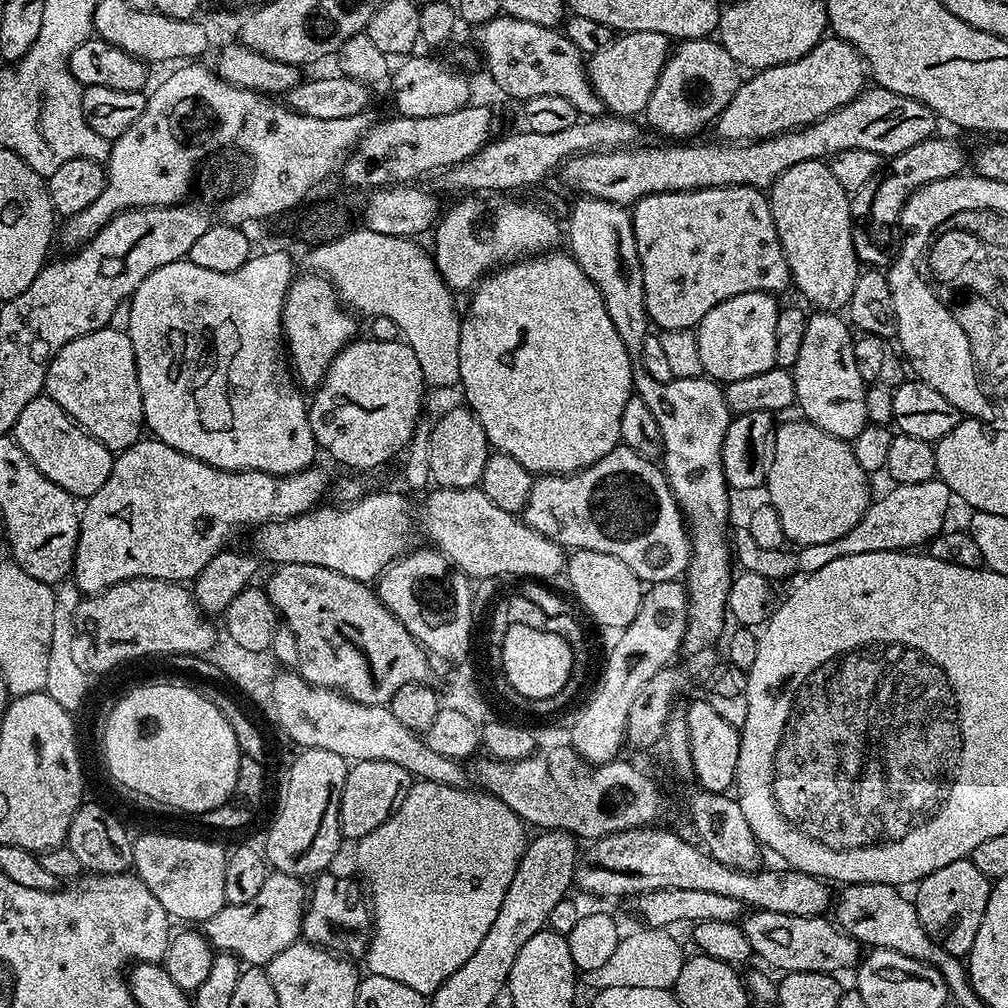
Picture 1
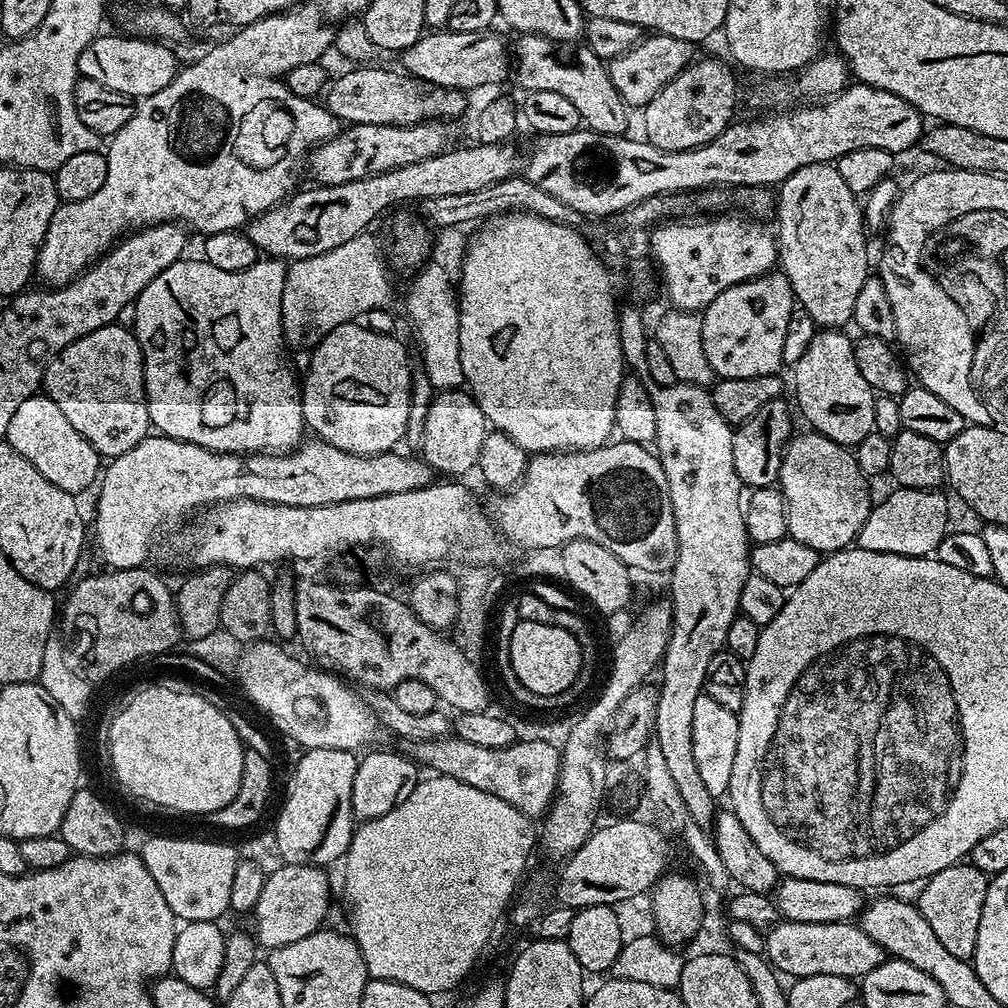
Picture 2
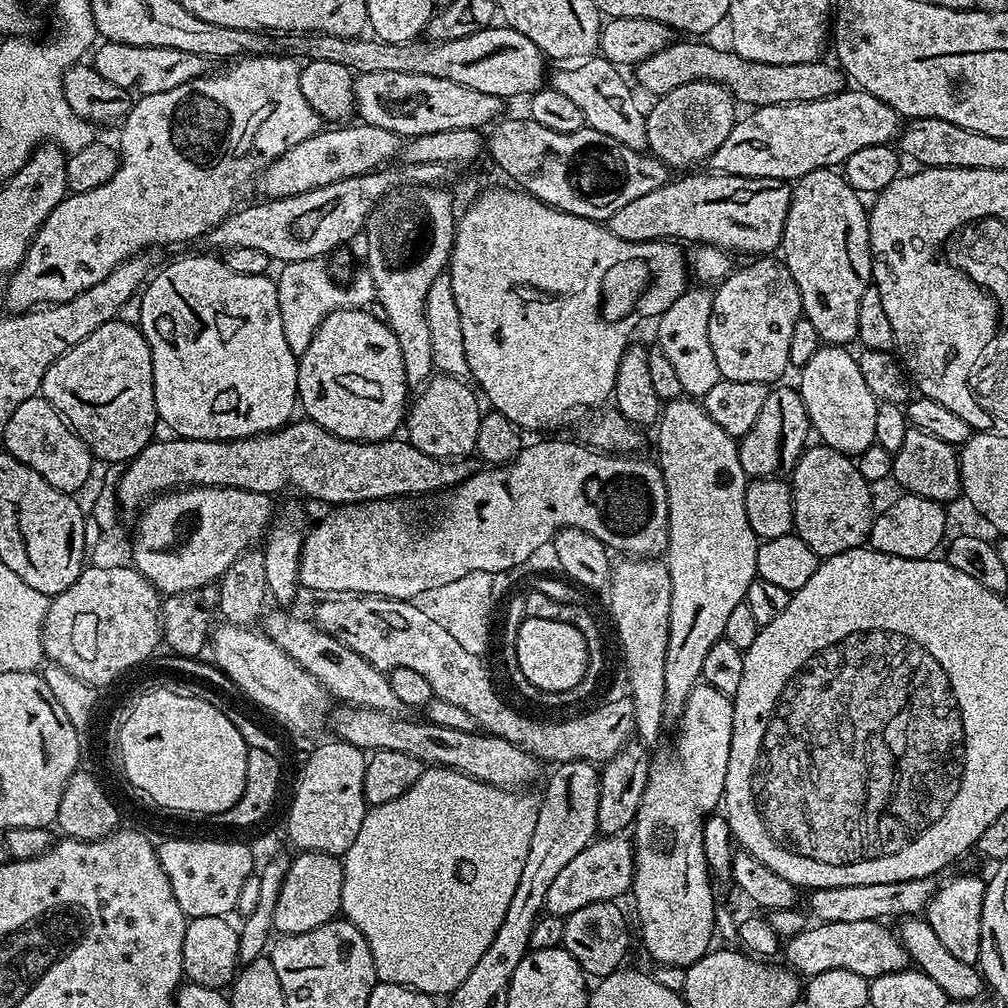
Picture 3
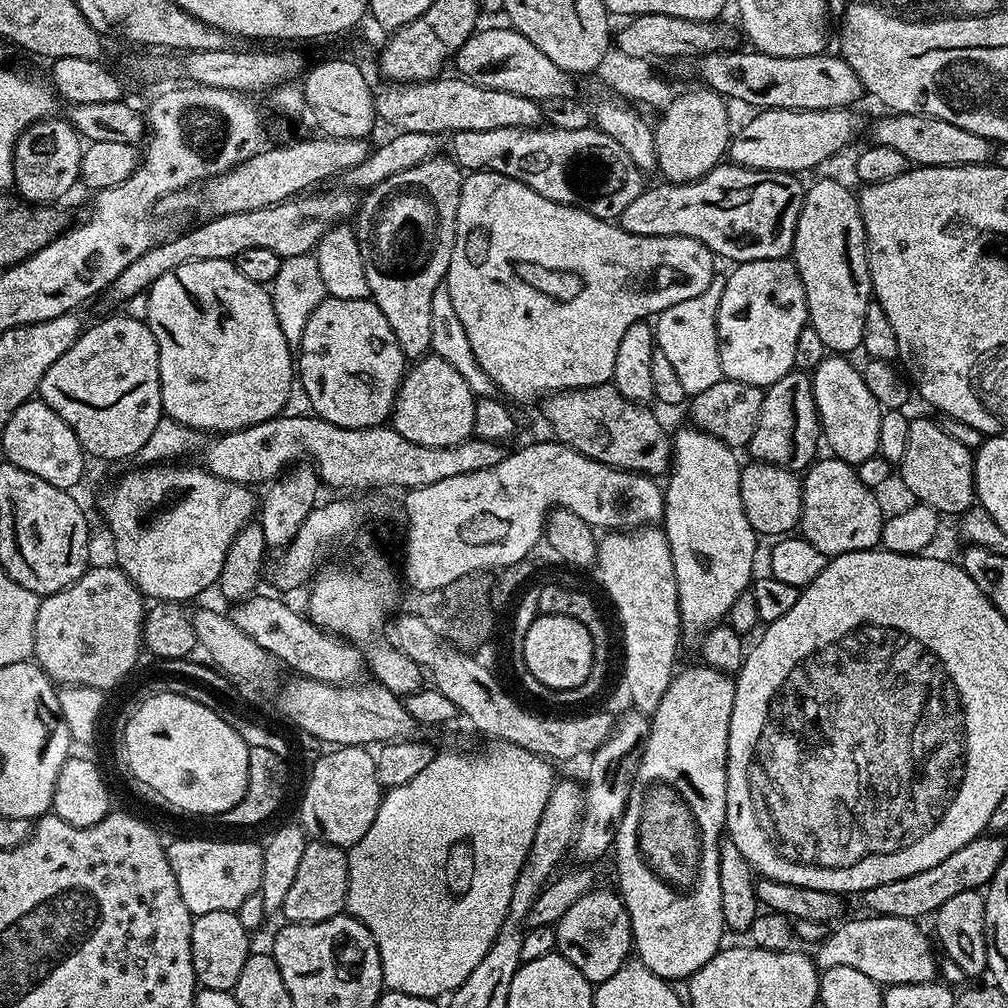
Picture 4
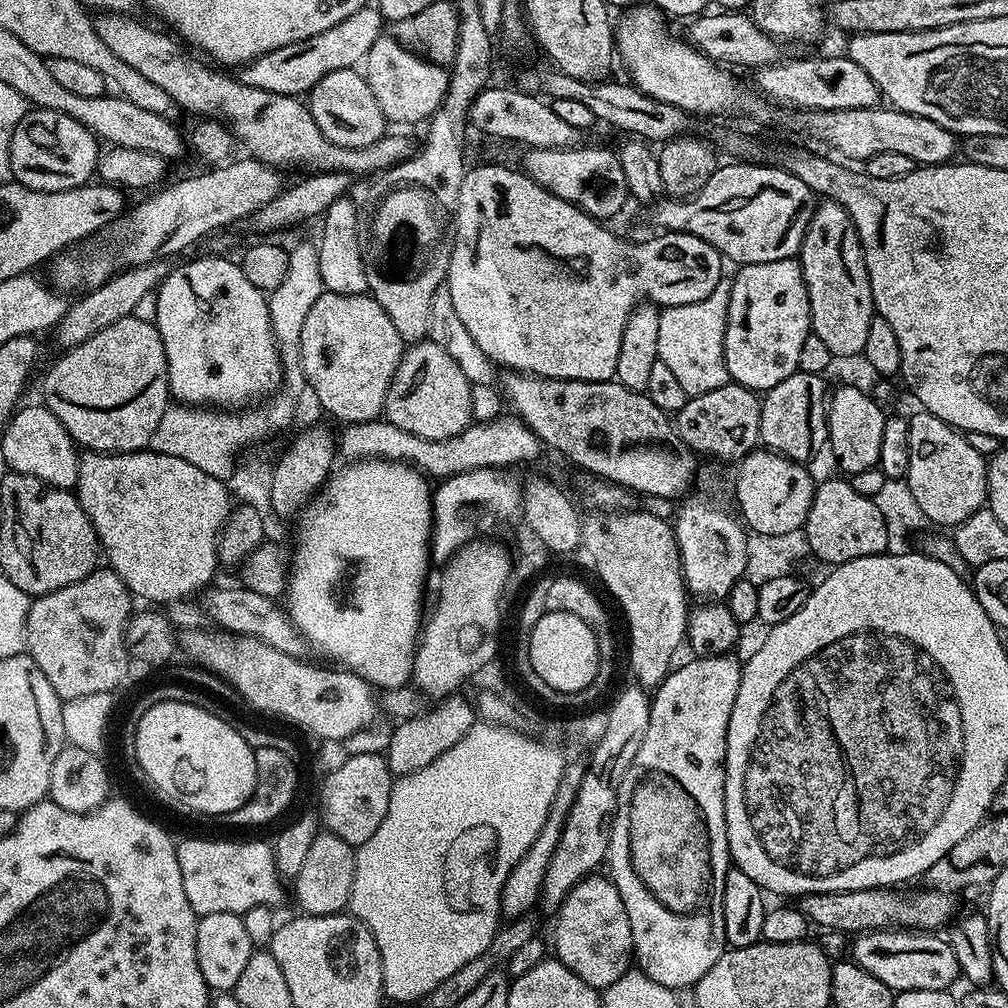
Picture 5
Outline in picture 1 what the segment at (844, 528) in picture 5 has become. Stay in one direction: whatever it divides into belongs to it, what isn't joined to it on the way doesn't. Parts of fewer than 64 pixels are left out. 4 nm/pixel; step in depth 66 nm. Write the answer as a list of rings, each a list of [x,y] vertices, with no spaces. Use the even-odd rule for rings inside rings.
[[[803,418],[777,427],[767,488],[767,503],[778,510],[785,537],[796,546],[843,541],[870,503],[869,473],[858,464],[853,445]]]

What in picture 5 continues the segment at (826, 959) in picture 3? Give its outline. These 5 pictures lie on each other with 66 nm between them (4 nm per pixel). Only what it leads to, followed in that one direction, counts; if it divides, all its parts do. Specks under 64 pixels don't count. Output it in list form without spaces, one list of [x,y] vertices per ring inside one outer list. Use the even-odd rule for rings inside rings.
[[[879,928],[876,932],[859,933],[851,941],[850,956],[866,974],[874,974],[878,982],[886,982],[893,993],[906,990],[942,990],[949,991],[955,980],[961,979],[958,958],[954,958],[954,950],[943,935],[933,934],[928,930],[909,930],[907,928]]]

